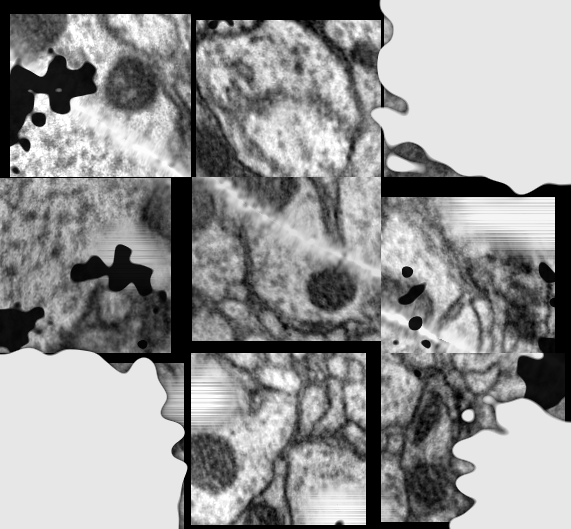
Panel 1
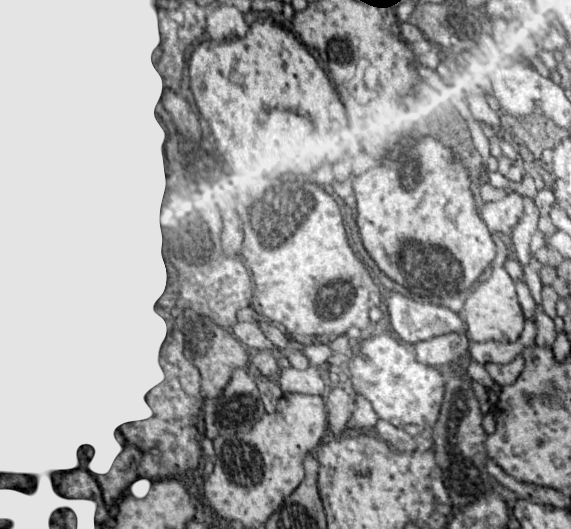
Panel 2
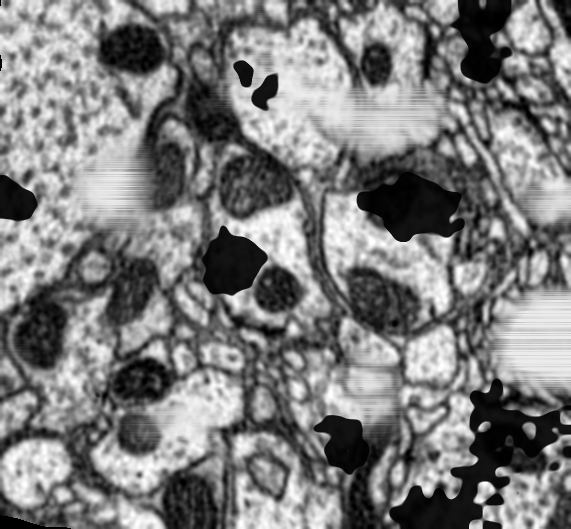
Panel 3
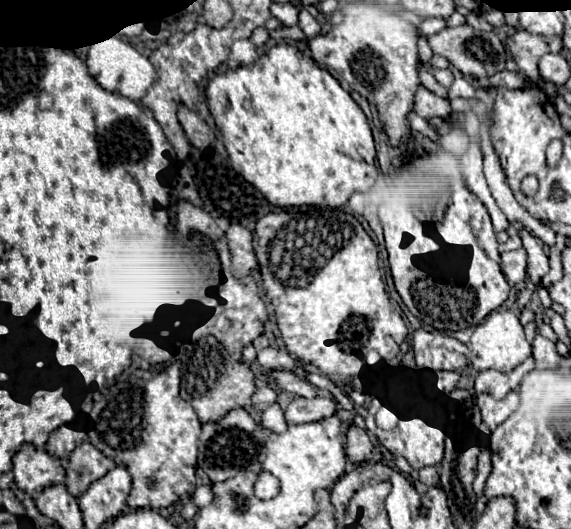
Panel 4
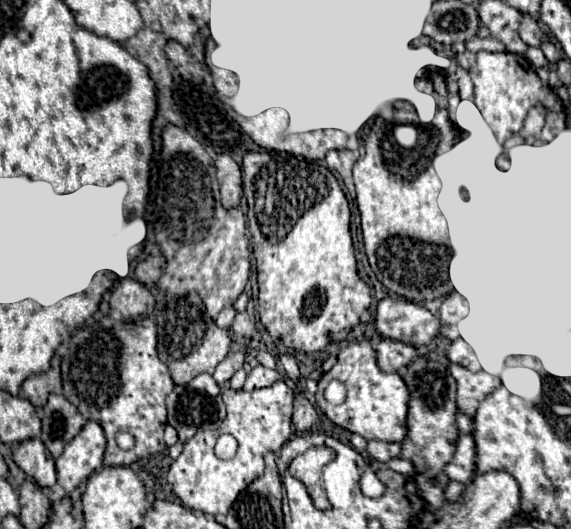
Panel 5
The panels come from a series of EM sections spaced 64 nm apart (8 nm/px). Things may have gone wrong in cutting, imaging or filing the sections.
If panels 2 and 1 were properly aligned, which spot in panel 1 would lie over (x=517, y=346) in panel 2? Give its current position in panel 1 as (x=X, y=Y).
(x=495, y=355)

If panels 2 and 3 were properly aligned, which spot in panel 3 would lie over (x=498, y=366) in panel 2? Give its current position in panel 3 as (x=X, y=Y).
(x=421, y=412)

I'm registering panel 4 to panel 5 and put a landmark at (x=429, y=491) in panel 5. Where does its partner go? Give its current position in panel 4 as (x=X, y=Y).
(x=460, y=510)

